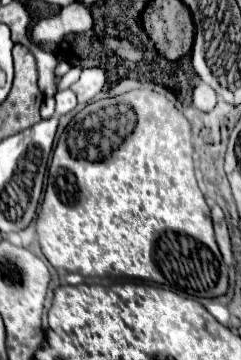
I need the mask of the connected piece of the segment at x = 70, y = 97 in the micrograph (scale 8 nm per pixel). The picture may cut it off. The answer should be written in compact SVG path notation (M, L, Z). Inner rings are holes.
M60 90L56 94L56 116L64 116L76 108L76 94L72 90Z

